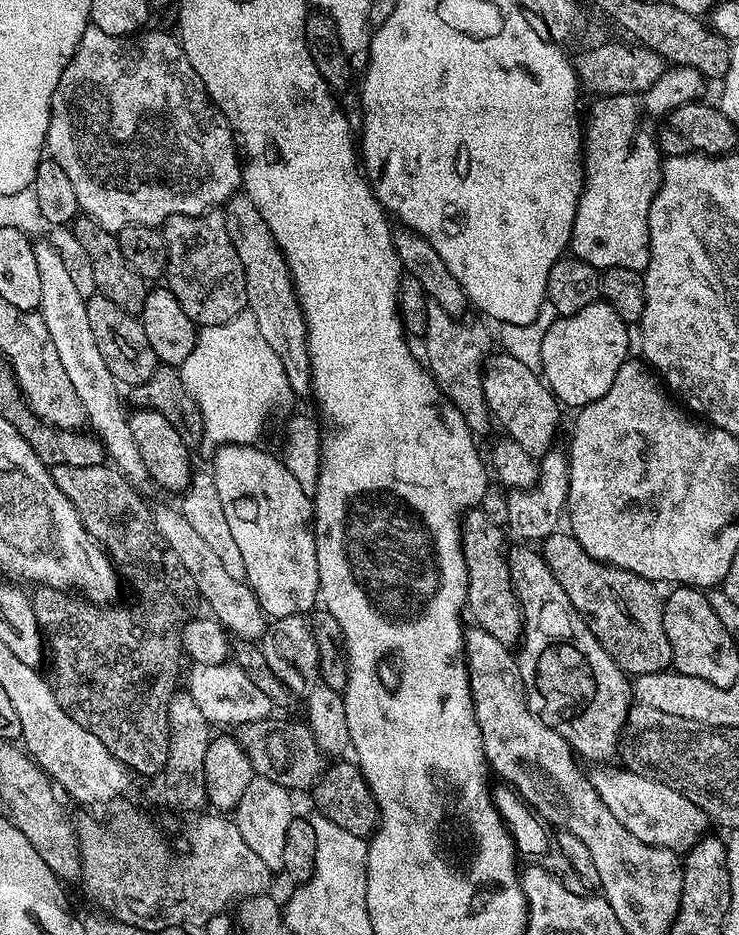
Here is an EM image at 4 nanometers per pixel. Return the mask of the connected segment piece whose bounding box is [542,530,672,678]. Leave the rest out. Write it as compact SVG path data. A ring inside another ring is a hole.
M557 530L542 541L542 555L546 566L550 568L554 578L566 592L566 598L580 611L588 628L598 638L600 645L614 658L614 662L629 677L635 678L642 674L663 672L672 663L672 647L664 633L662 614L664 606L661 593L656 593L657 585L653 581L642 578L633 572L621 568L614 568L611 564L604 564L601 560L590 558L586 550L567 531Z

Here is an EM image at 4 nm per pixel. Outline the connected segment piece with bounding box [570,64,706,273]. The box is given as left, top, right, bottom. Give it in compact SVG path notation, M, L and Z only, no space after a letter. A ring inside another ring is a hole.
M677 64L665 69L662 78L654 86L647 88L643 94L631 96L601 96L593 99L592 113L588 124L582 128L582 159L584 161L584 189L574 214L574 230L570 245L571 255L582 262L590 262L598 270L605 268L625 268L643 273L648 267L648 215L654 202L654 194L660 189L660 169L662 153L656 143L657 125L647 124L644 116L653 122L659 121L670 110L680 104L695 104L703 101L706 77L690 66Z

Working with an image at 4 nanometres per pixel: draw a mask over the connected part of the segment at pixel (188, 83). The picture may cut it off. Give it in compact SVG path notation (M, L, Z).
M89 26L78 42L78 50L70 58L66 70L62 70L62 78L58 78L58 86L52 99L52 113L48 123L46 152L51 159L66 170L70 183L74 185L74 194L78 194L80 212L98 222L113 234L128 226L144 226L155 229L163 226L175 216L202 216L209 210L219 209L227 204L228 199L237 195L242 188L242 160L238 155L236 137L233 136L226 118L217 110L208 91L202 86L198 74L194 74L194 66L186 58L184 47L175 35L168 32L141 31L131 36L115 36L106 34L106 30L98 30Z

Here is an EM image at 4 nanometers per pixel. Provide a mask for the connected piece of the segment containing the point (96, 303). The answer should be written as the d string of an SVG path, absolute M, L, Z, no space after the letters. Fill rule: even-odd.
M97 294L87 297L87 302L86 319L90 322L90 331L94 334L94 342L98 342L102 362L106 362L117 385L139 386L145 384L156 372L158 361L154 354L154 346L150 346L150 338L146 338L144 325L126 310L114 306L114 302L110 302L110 298Z

